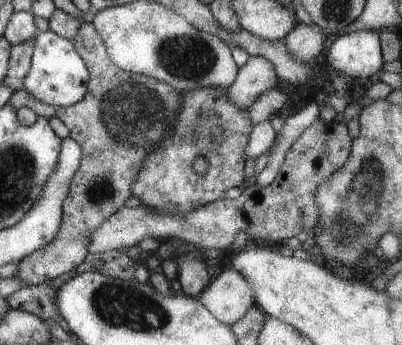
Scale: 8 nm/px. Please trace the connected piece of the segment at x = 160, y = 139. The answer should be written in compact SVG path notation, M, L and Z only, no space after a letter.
M89 18L77 30L73 42L79 57L90 72L88 90L80 102L69 107L57 107L56 117L68 127L70 138L82 147L83 159L73 176L67 199L63 202L63 220L56 239L18 262L16 277L21 278L25 286L42 284L75 270L83 263L89 253L91 234L95 234L95 230L99 230L99 226L109 216L125 207L125 202L132 196L131 186L137 180L137 174L143 166L141 162L149 154L153 154L163 142L167 141L167 138L171 138L171 134L175 134L175 118L179 114L179 108L183 106L182 91L175 90L173 86L155 80L151 76L122 72L108 57L104 41L99 37Z

